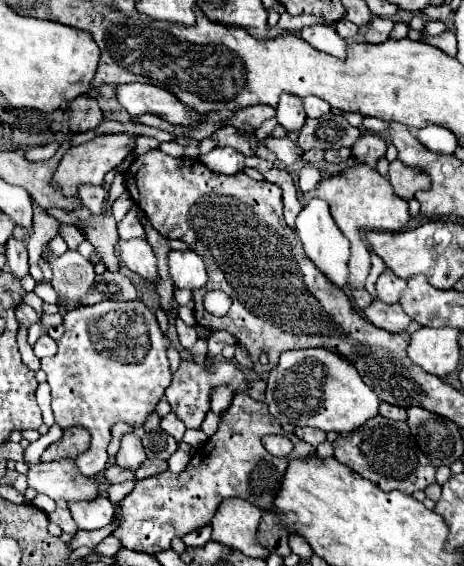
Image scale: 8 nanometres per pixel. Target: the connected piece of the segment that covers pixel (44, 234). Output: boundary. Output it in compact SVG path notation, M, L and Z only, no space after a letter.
M32 200L32 209L34 209L34 219L32 219L32 225L34 225L34 233L28 241L28 255L30 255L30 275L36 279L36 283L42 281L42 273L38 269L38 261L40 261L40 253L42 253L42 247L44 243L48 243L50 239L54 239L58 235L58 221L48 215L38 203L34 203Z

